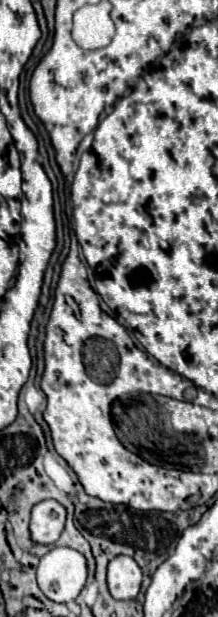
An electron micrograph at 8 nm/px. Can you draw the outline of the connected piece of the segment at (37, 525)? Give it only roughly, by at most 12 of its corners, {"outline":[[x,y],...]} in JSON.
{"outline":[[56,500],[32,508],[30,536],[54,544],[66,522]]}

